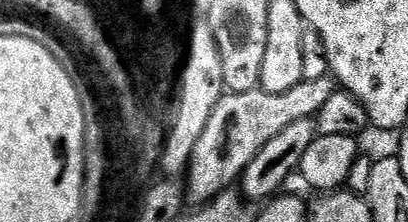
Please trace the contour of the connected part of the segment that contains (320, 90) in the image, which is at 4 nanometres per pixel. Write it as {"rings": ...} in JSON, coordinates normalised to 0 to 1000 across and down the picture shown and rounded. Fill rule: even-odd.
{"rings":[[[809,333],[777,347],[777,365],[740,356],[718,401],[699,401],[694,419],[664,419],[642,401],[581,419],[549,419],[532,455],[522,509],[512,527],[512,563],[502,563],[502,599],[468,694],[468,748],[453,775],[453,860],[461,883],[495,923],[549,860],[574,847],[588,820],[596,766],[640,689],[640,671],[689,581],[699,581],[716,545],[767,527],[806,437],[826,401],[826,378]]]}

